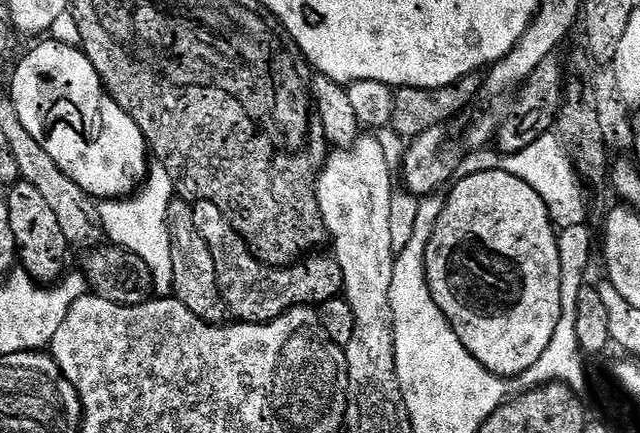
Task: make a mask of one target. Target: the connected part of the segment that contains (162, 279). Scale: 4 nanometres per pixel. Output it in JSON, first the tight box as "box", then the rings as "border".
{"box":[100,163,175,296],"border":[[[156,163],[149,168],[148,178],[136,194],[127,198],[105,200],[100,207],[101,225],[105,236],[111,244],[130,250],[150,267],[155,281],[155,292],[159,296],[169,296],[173,287],[173,249],[170,243],[168,215],[169,205],[175,197],[169,172]]]}

